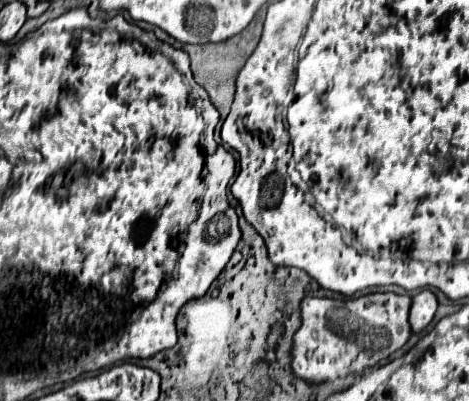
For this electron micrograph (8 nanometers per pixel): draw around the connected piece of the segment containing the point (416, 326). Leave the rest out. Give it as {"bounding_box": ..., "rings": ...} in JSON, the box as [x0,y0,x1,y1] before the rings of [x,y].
{"bounding_box":[409,291,437,333],"rings":[[[421,291],[419,295],[415,295],[409,311],[409,325],[413,333],[419,333],[421,329],[425,329],[431,323],[435,311],[437,311],[437,299],[431,291]]]}

